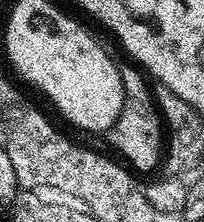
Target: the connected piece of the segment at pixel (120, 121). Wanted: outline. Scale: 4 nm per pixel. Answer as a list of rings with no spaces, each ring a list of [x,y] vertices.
[[[132,62],[122,63],[120,70],[125,93],[123,94],[123,110],[119,110],[119,118],[115,118],[111,129],[113,148],[118,153],[113,152],[134,173],[153,172],[156,168],[158,171],[167,140],[163,135],[163,121],[157,110],[157,101],[153,98],[150,81],[143,75],[142,69]]]

